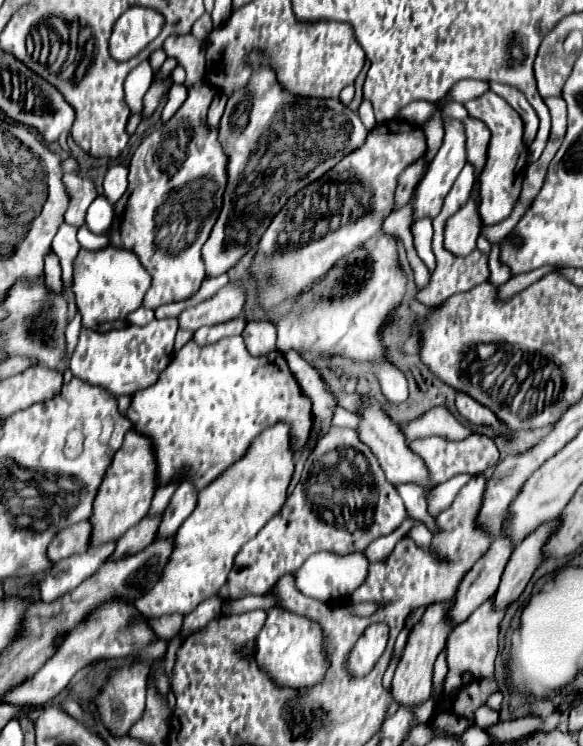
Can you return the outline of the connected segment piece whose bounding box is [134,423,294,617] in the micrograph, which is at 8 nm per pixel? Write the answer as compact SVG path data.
M276 423L262 431L240 461L230 465L216 481L200 491L194 513L178 529L176 545L162 579L156 583L156 589L134 603L142 615L188 615L226 583L240 547L258 535L288 497L288 485L294 475L294 449L288 429L290 425Z

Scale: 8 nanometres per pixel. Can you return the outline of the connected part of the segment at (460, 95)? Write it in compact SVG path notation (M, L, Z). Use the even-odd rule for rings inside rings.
M464 79L464 81L458 81L450 95L460 101L460 103L466 103L468 99L476 99L480 95L484 95L488 91L488 83L486 81L476 81L476 79Z

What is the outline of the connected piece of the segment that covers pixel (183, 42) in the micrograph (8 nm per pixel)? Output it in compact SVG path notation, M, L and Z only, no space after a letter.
M191 33L187 35L172 35L164 41L164 51L167 57L174 57L186 71L184 85L193 85L202 79L202 65L204 65L203 43Z

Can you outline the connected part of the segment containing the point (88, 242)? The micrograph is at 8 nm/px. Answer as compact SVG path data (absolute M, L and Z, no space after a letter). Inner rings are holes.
M80 227L78 229L78 241L84 249L104 249L110 245L110 239L104 235L94 235L88 231L88 227Z

